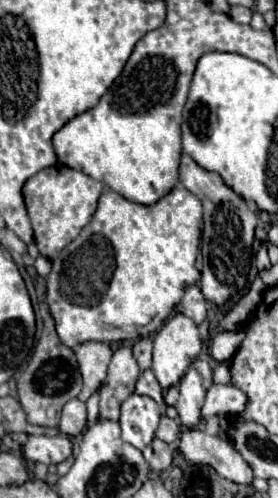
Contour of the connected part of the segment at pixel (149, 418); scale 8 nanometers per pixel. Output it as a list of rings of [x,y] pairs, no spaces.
[[[132,394],[122,404],[122,416],[120,416],[122,440],[136,446],[138,450],[144,450],[152,442],[159,422],[158,404],[148,396]]]

